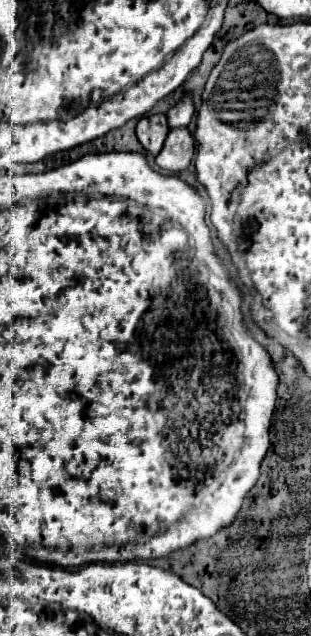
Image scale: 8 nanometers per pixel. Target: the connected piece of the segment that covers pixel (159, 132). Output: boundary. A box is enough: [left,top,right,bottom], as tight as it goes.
[136,114,168,156]

